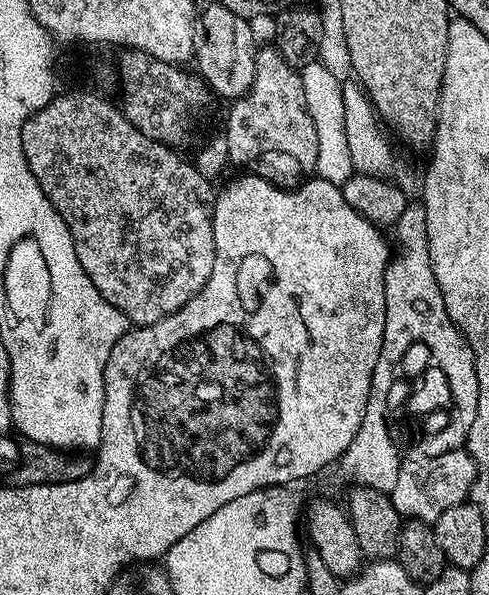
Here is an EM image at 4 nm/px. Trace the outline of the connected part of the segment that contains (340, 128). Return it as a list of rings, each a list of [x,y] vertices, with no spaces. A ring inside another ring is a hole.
[[[321,60],[309,61],[301,66],[304,103],[308,115],[312,115],[312,127],[316,127],[316,159],[312,163],[317,176],[328,183],[341,187],[355,172],[352,167],[352,155],[348,151],[348,138],[344,136],[344,95],[342,81]]]

